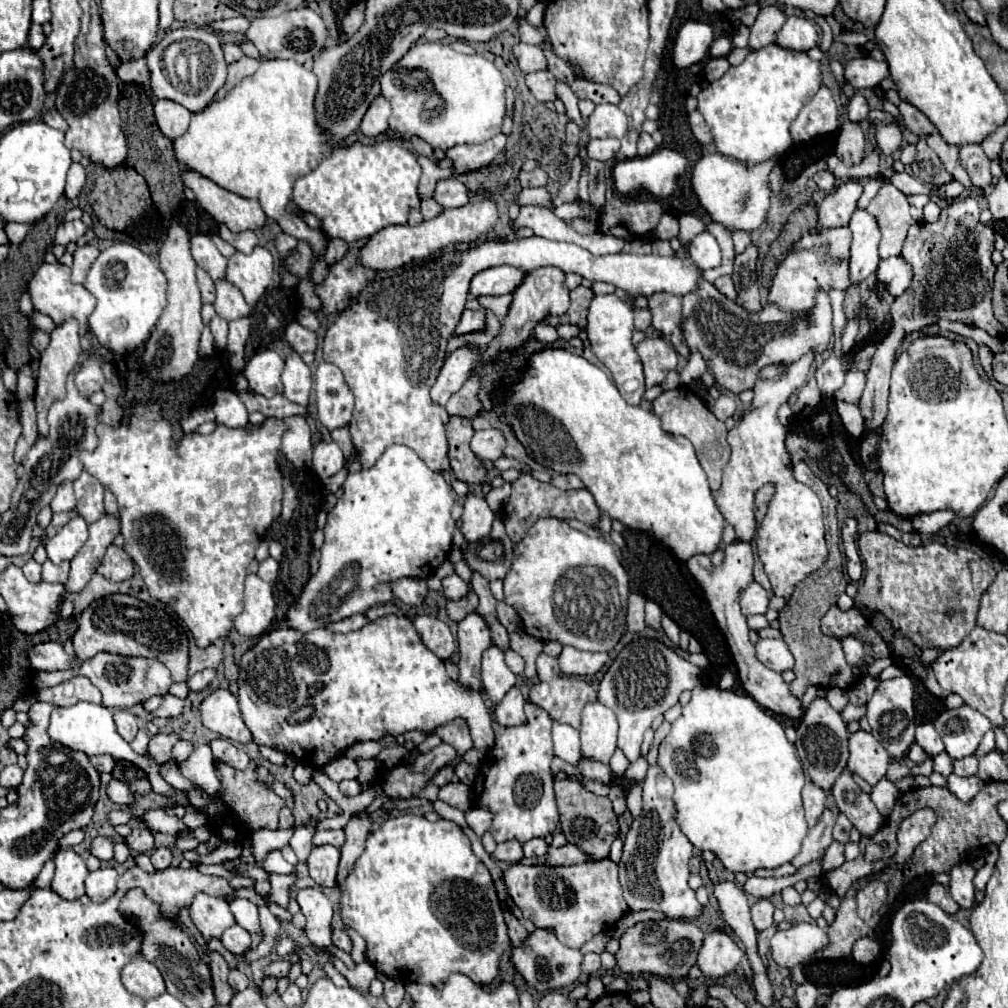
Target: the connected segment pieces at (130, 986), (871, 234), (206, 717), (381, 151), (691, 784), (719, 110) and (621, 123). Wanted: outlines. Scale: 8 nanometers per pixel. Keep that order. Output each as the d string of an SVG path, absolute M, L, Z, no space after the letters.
M142 955L134 957L122 969L122 983L132 995L136 995L144 1001L154 999L156 995L162 995L166 991L162 973L158 971L158 967L154 963L146 961Z
M856 211L848 223L854 239L850 247L850 281L862 283L870 273L876 271L880 257L878 257L878 243L880 243L880 227L876 219L868 211Z
M218 689L212 695L208 695L200 711L202 711L202 723L210 731L220 733L222 737L238 741L238 743L252 741L252 733L242 721L238 701L228 689Z
M382 141L374 145L362 145L354 143L350 147L340 147L336 149L328 159L324 159L314 171L308 175L300 177L294 183L294 197L292 201L296 203L298 209L314 213L322 221L322 231L334 239L342 239L346 243L360 241L364 237L372 237L380 229L388 225L404 225L408 219L408 209L420 207L420 197L416 193L418 179L420 179L420 163L412 153L402 149L394 141Z
M696 687L692 691L692 699L690 703L682 709L682 715L672 723L670 733L664 737L664 741L658 747L658 767L672 779L676 791L674 791L674 807L676 807L676 821L682 829L682 833L688 837L688 841L698 849L698 851L712 851L726 869L738 873L754 873L756 869L764 867L764 869L776 869L784 863L790 863L802 847L802 841L808 833L808 825L804 819L804 809L802 809L802 799L800 799L800 791L806 783L796 747L786 739L784 735L784 727L768 713L764 713L764 709L750 697L750 695L738 695L734 691L724 691L718 687Z
M768 45L762 47L760 51L752 51L738 67L730 67L720 79L712 81L700 95L698 95L698 111L706 119L714 145L718 153L742 161L748 167L754 167L756 163L764 163L770 159L780 159L784 151L790 149L792 137L790 137L790 125L812 99L812 95L820 89L822 85L822 65L820 61L812 61L804 51L792 51L784 49L780 45Z
M602 103L596 105L596 109L592 111L592 115L586 121L586 131L590 137L622 137L626 133L628 127L628 119L626 115L618 109L618 105L610 105L610 103Z

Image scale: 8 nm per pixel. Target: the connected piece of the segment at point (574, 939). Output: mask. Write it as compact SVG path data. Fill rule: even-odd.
M610 859L568 867L526 867L514 863L504 871L504 881L522 917L532 921L536 927L552 927L558 939L572 949L580 949L600 931L612 929L628 911L622 897L622 887L618 883L618 865Z

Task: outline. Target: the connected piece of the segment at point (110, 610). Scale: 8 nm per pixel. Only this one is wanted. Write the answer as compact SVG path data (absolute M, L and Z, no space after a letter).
M116 593L90 603L90 607L86 607L78 617L78 629L72 637L72 643L76 655L82 661L94 657L100 651L106 651L116 655L158 659L170 669L176 683L186 681L188 675L188 637L184 629L164 609L148 605L132 595Z

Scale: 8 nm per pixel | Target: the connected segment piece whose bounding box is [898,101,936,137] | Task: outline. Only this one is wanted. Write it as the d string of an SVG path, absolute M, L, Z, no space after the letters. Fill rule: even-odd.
M902 101L898 105L898 109L900 109L900 115L904 119L904 125L906 125L906 129L910 133L914 133L918 137L926 137L926 135L932 135L936 131L936 127L928 121L928 117L922 111L918 111L914 105Z

